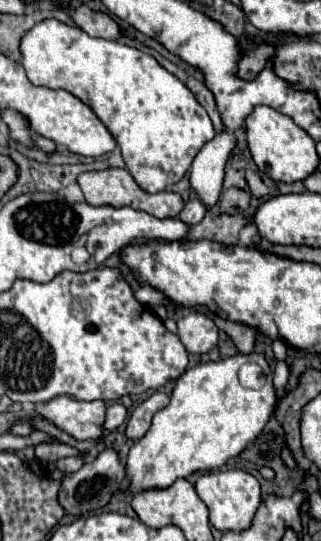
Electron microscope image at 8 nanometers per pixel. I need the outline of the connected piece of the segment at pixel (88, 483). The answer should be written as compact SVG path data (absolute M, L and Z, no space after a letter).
M108 448L108 450L100 452L96 460L86 462L78 472L66 474L62 478L62 486L58 490L58 502L66 510L66 514L72 514L72 516L80 516L90 510L98 510L108 504L110 496L120 488L120 482L124 480L124 476L126 476L124 464L120 462L116 450Z

